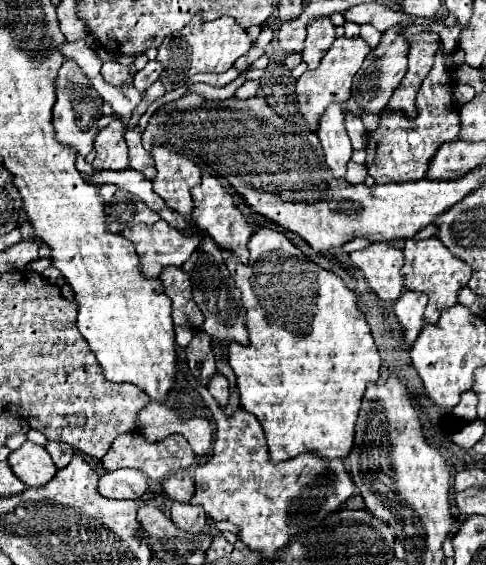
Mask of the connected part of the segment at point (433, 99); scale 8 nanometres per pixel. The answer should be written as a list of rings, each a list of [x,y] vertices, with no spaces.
[[[443,50],[437,52],[435,64],[427,78],[423,80],[417,94],[417,118],[407,118],[401,112],[381,112],[381,124],[369,136],[367,146],[367,170],[377,184],[421,180],[429,170],[433,154],[443,142],[457,140],[459,134],[459,112],[453,100],[453,74],[445,68]]]

